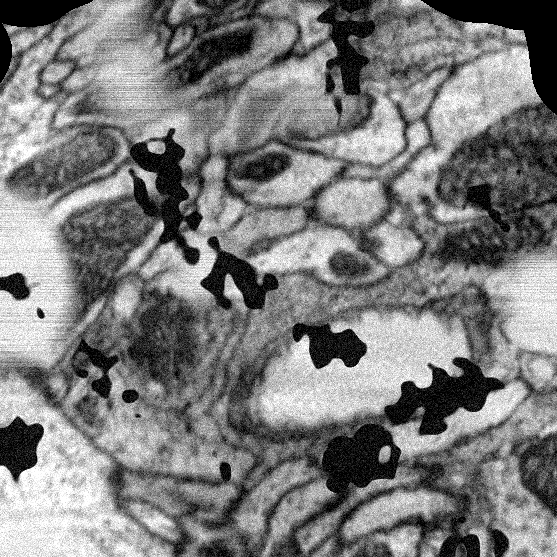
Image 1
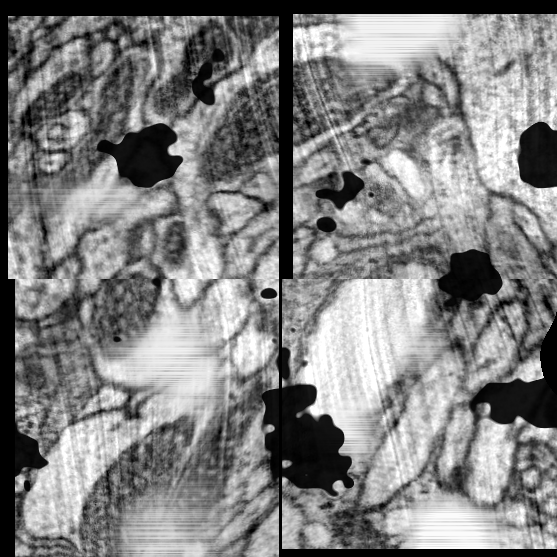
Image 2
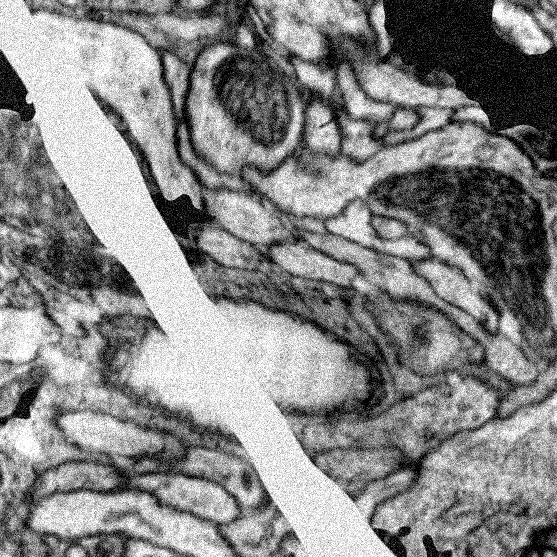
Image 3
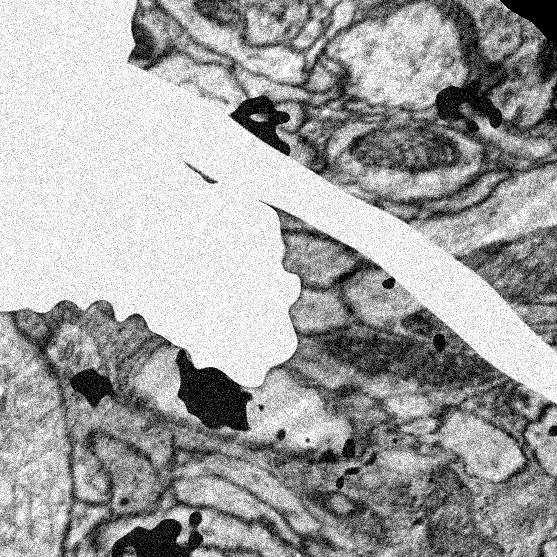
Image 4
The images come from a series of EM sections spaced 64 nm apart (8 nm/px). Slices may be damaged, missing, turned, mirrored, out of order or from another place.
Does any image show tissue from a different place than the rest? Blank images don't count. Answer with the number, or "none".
none

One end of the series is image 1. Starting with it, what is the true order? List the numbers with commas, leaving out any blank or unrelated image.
1, 2, 3, 4

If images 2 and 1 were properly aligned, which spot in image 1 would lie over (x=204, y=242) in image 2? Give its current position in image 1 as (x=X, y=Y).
(x=248, y=193)

